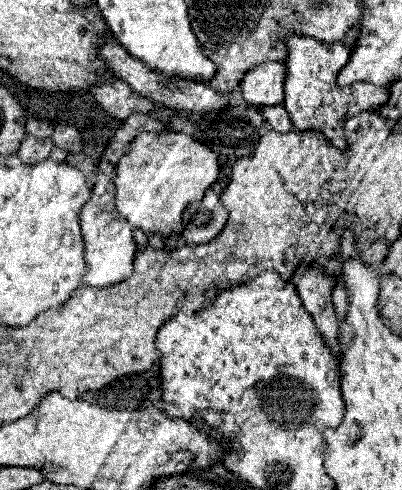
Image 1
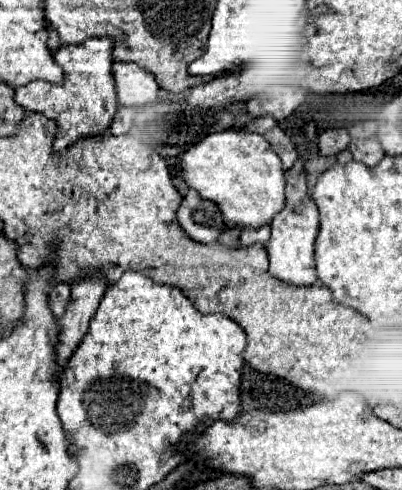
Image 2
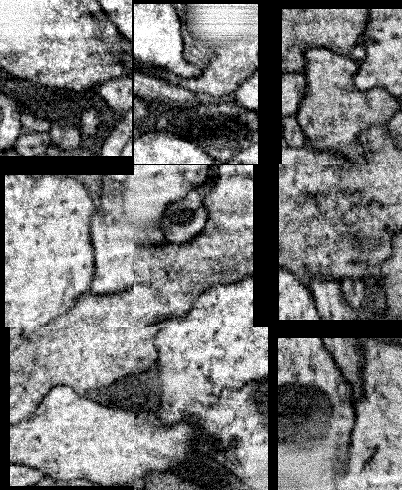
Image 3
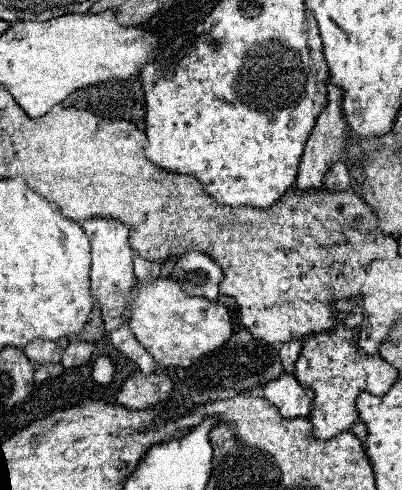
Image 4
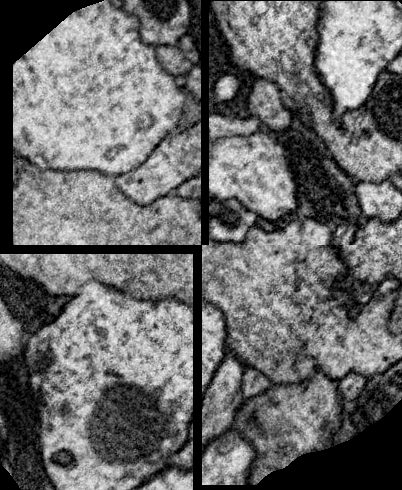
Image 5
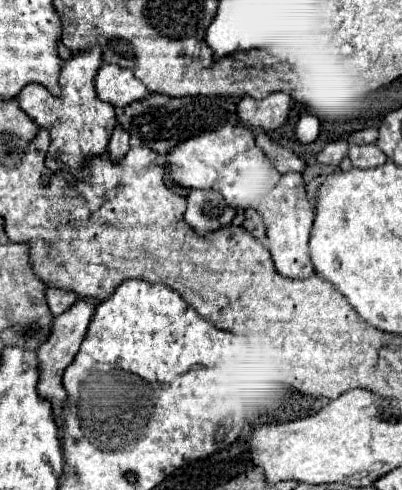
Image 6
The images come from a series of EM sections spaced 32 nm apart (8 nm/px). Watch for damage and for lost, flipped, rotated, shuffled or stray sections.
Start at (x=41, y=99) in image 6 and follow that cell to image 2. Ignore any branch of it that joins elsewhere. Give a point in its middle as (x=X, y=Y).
(x=84, y=104)

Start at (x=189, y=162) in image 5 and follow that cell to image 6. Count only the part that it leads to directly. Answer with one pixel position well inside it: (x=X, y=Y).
(x=288, y=217)

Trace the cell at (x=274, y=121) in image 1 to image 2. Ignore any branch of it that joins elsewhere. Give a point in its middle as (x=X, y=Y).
(x=122, y=121)

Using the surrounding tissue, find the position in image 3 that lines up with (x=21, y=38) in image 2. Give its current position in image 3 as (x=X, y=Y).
(x=393, y=47)

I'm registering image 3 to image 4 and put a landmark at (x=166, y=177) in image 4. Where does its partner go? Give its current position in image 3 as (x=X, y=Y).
(x=159, y=317)

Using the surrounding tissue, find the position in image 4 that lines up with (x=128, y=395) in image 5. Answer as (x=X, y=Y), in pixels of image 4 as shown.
(x=251, y=98)

